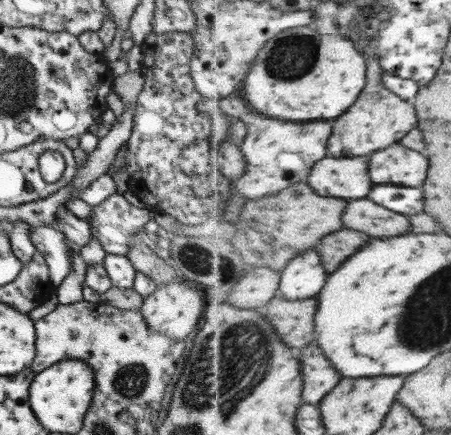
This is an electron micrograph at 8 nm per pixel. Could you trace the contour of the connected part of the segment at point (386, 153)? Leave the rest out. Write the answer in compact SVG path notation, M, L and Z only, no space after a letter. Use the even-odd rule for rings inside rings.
M395 144L371 155L371 177L375 177L375 183L419 188L426 183L429 172L428 155L405 144Z

